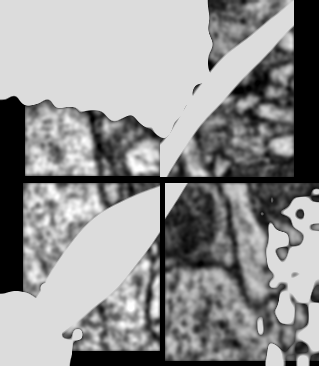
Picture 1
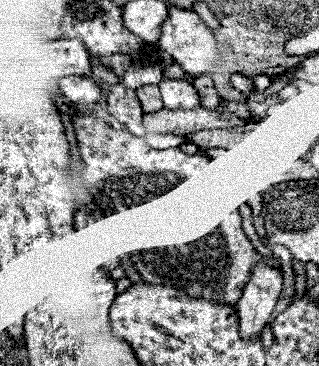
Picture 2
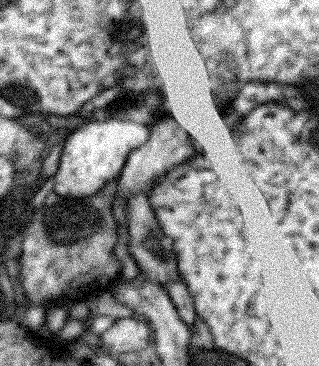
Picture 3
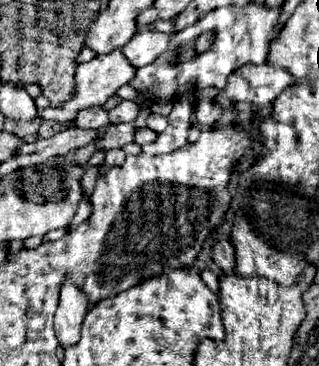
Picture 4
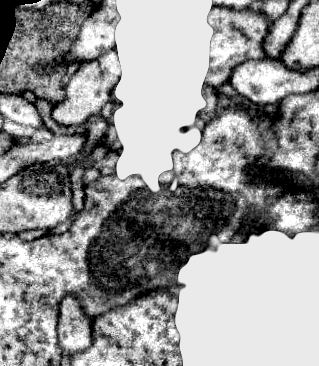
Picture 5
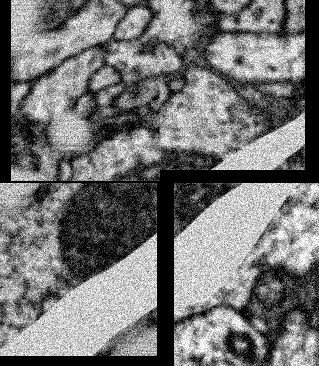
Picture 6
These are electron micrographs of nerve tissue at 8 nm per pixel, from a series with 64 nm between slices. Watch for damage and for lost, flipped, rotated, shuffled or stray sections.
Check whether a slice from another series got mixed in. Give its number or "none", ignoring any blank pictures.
3

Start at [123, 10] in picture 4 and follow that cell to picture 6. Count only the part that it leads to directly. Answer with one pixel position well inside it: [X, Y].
[36, 54]

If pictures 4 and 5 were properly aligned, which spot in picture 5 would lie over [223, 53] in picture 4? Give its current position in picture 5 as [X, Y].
[222, 51]

